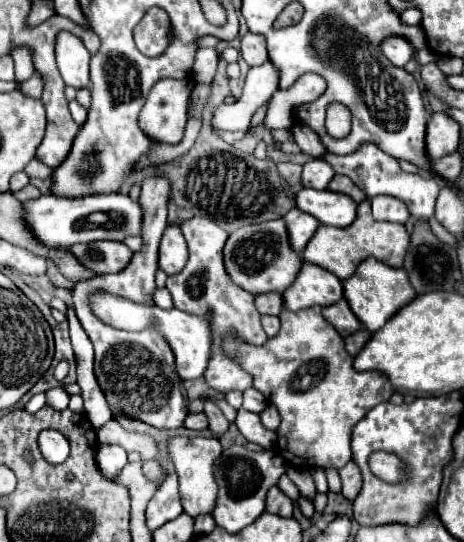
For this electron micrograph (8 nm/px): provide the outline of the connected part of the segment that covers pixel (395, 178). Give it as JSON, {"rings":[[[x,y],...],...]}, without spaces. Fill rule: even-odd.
{"rings":[[[364,144],[354,154],[346,154],[346,156],[326,154],[324,160],[334,166],[336,174],[344,174],[354,184],[358,184],[368,198],[374,198],[379,194],[388,194],[388,196],[394,196],[394,198],[400,198],[402,202],[406,202],[408,208],[410,208],[410,214],[420,218],[420,220],[428,220],[430,216],[434,216],[434,204],[436,204],[436,198],[438,198],[438,192],[440,192],[440,182],[434,180],[432,176],[404,172],[398,166],[398,160],[388,156],[386,152],[382,152],[378,146]]]}

